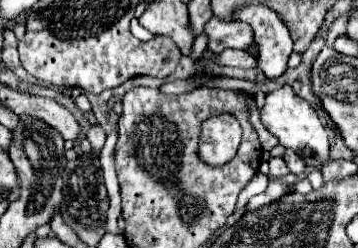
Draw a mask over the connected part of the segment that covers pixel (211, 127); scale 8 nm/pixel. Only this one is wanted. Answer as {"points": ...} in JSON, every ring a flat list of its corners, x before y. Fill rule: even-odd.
{"points":[[219,115,205,121,201,131,201,159,207,165,225,165,237,153,241,141,241,127,231,115]]}

